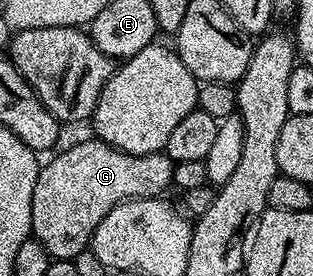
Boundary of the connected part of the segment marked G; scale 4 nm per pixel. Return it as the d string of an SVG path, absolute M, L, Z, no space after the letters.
M89 138L63 150L59 156L51 155L50 161L43 163L38 170L36 190L32 190L32 226L33 239L39 240L48 250L51 258L56 260L73 260L80 250L89 248L90 239L94 237L96 226L104 222L104 214L129 200L152 200L163 195L162 192L174 183L175 161L165 151L152 154L128 154L116 150L102 140Z

